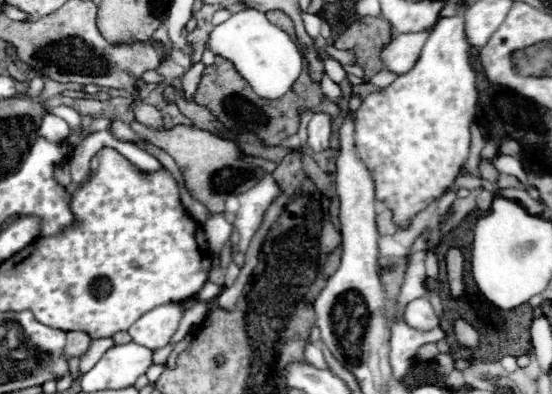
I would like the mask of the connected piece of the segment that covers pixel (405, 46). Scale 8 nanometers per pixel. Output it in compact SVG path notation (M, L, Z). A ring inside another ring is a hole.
M426 29L426 31L420 31L420 33L398 33L398 35L392 35L390 43L380 49L382 65L388 71L396 73L396 75L408 73L414 67L414 63L418 61L422 45L428 39L430 31L432 29Z

